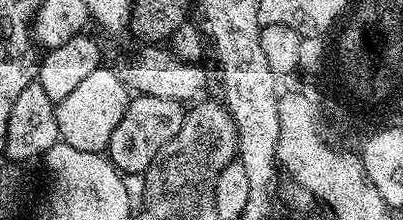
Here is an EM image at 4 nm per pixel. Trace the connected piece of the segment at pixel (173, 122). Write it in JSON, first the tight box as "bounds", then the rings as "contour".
{"bounds":[107,94,183,175],"contour":[[[137,94],[130,97],[127,112],[123,112],[123,120],[119,120],[115,132],[111,132],[107,157],[122,175],[144,174],[167,142],[175,136],[181,126],[183,117],[182,103],[166,100],[163,96],[147,96]]]}

